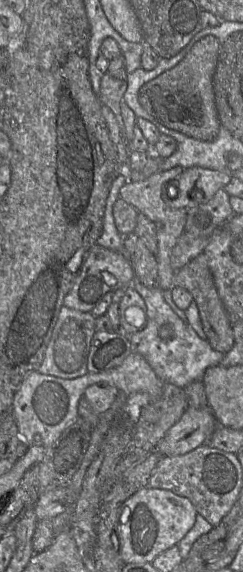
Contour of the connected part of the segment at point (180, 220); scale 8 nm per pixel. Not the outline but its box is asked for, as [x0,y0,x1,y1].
[119,166,186,290]

